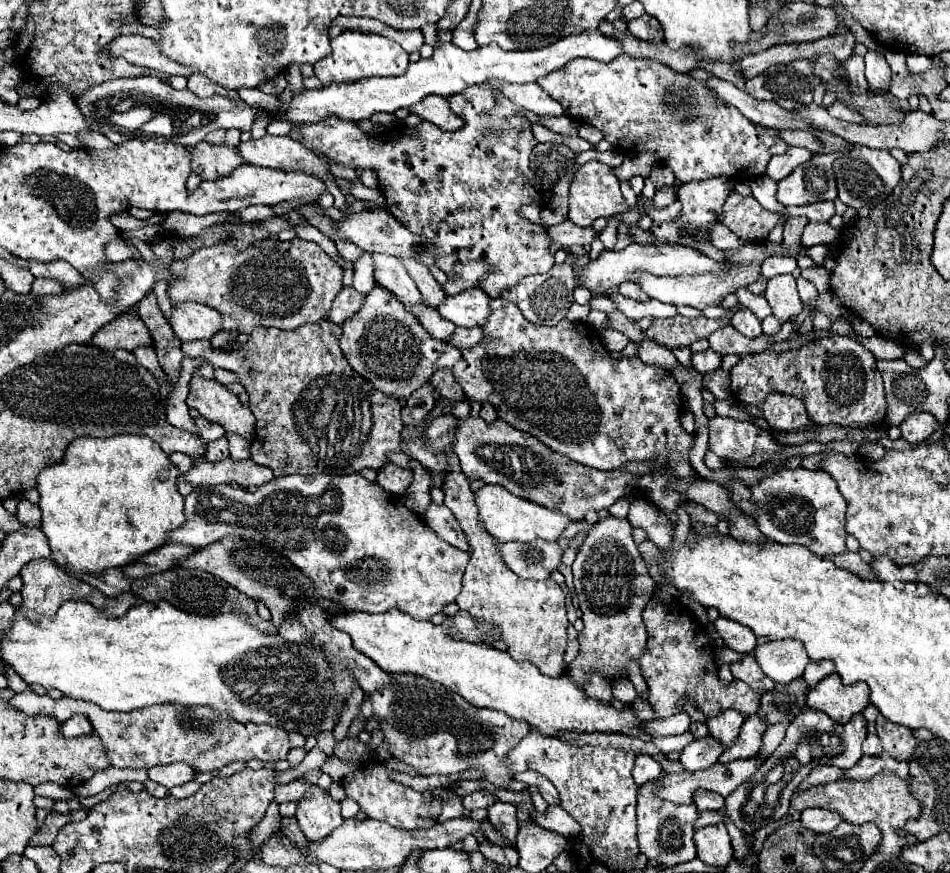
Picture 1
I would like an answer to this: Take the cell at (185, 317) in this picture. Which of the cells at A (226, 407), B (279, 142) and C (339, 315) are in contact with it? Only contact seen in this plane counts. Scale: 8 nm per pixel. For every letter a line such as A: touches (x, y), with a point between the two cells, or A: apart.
A: apart
B: apart
C: apart

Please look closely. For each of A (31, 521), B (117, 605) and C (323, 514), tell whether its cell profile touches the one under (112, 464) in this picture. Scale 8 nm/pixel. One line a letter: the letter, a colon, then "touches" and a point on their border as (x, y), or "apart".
A: touches (41, 514)
B: touches (57, 564)
C: touches (182, 523)

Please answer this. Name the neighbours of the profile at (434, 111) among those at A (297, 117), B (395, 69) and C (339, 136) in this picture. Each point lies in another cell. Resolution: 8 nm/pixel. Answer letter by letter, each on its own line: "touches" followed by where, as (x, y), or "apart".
A: touches (428, 95)
B: apart
C: touches (453, 113)

